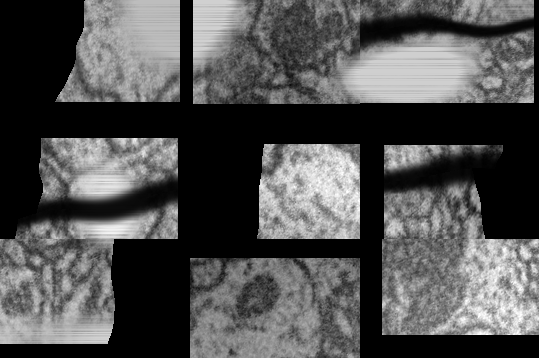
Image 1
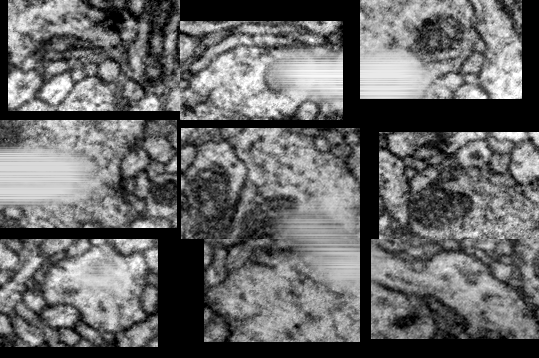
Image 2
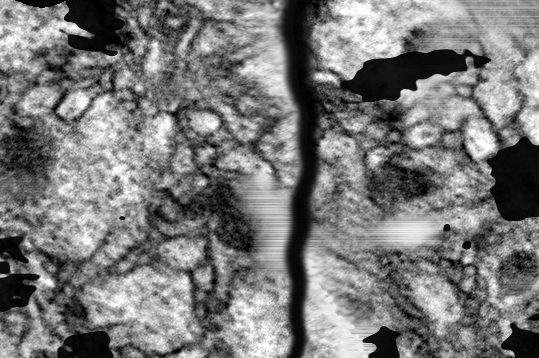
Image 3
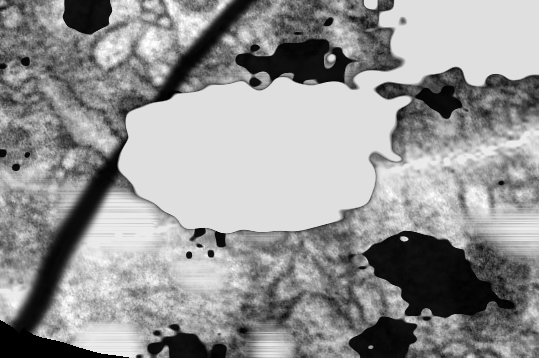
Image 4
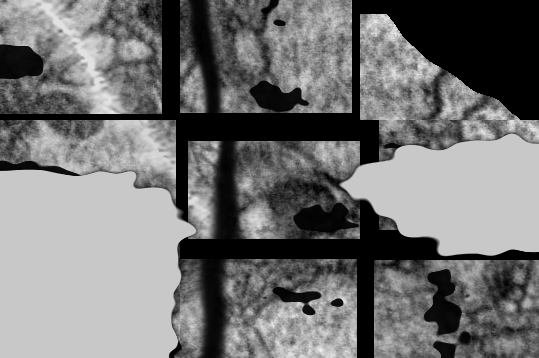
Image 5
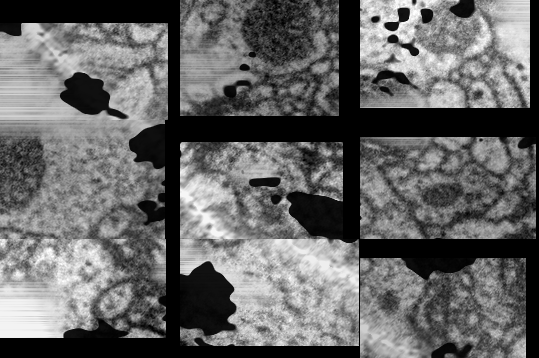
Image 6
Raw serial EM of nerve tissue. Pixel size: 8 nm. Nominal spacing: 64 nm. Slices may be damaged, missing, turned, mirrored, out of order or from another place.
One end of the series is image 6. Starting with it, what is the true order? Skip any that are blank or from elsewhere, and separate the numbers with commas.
6, 5, 4, 3, 2, 1

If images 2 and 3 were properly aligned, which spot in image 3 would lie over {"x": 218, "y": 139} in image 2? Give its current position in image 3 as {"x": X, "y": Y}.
{"x": 241, "y": 139}

